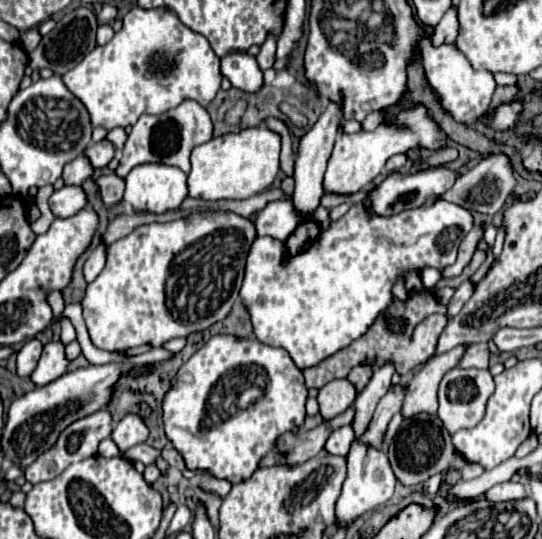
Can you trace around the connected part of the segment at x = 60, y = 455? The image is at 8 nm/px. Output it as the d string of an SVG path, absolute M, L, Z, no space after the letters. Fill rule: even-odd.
M100 409L100 411L96 411L96 413L88 415L88 417L82 417L82 419L74 421L70 427L66 427L66 429L60 433L56 445L54 445L50 451L46 451L44 455L40 455L30 467L26 467L26 479L28 479L32 485L36 485L36 483L40 483L40 481L54 479L54 477L60 475L70 463L76 463L76 461L94 457L94 455L96 455L96 449L98 449L98 443L100 443L102 439L106 439L110 433L112 433L112 415L110 415L110 411L106 411L106 409Z

